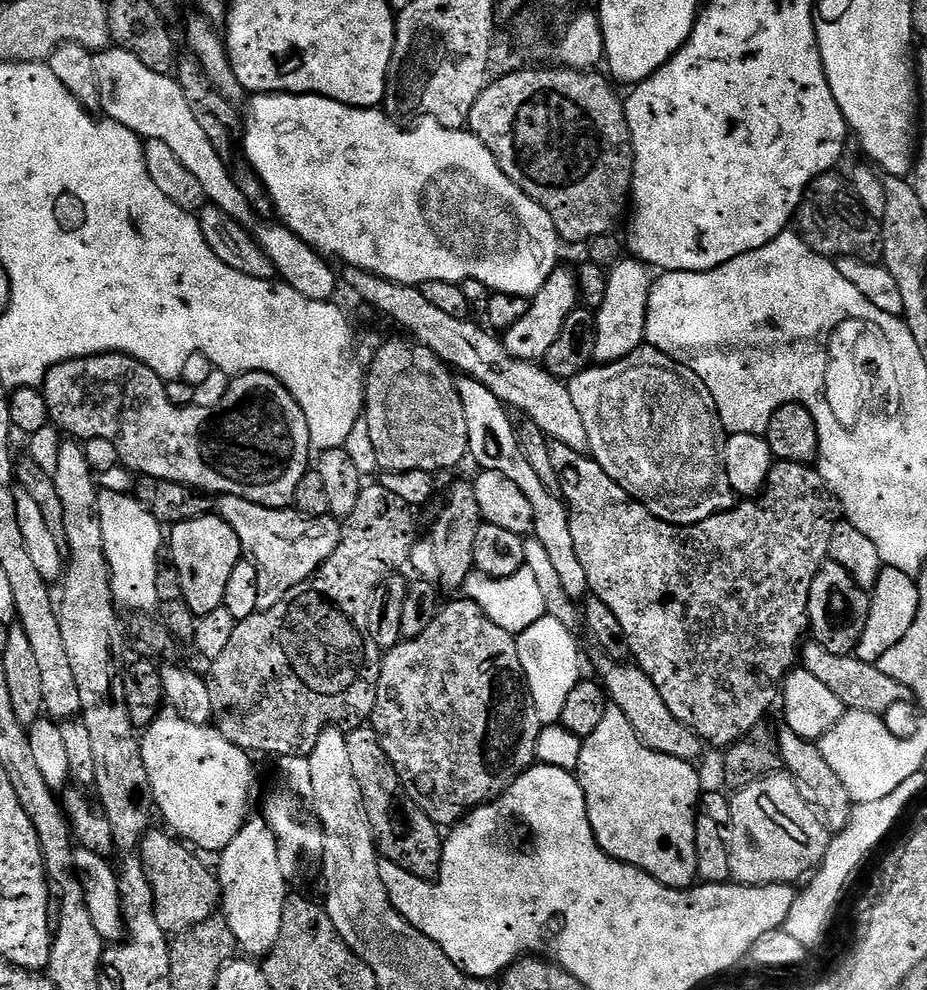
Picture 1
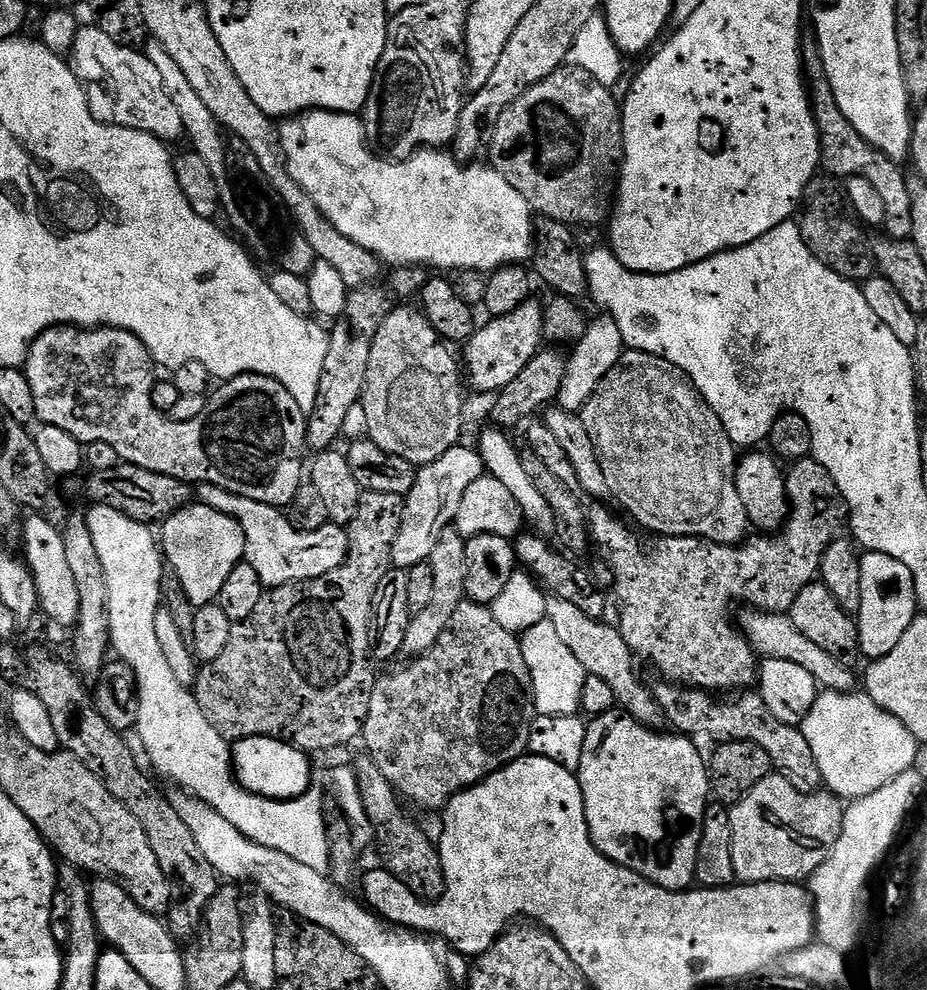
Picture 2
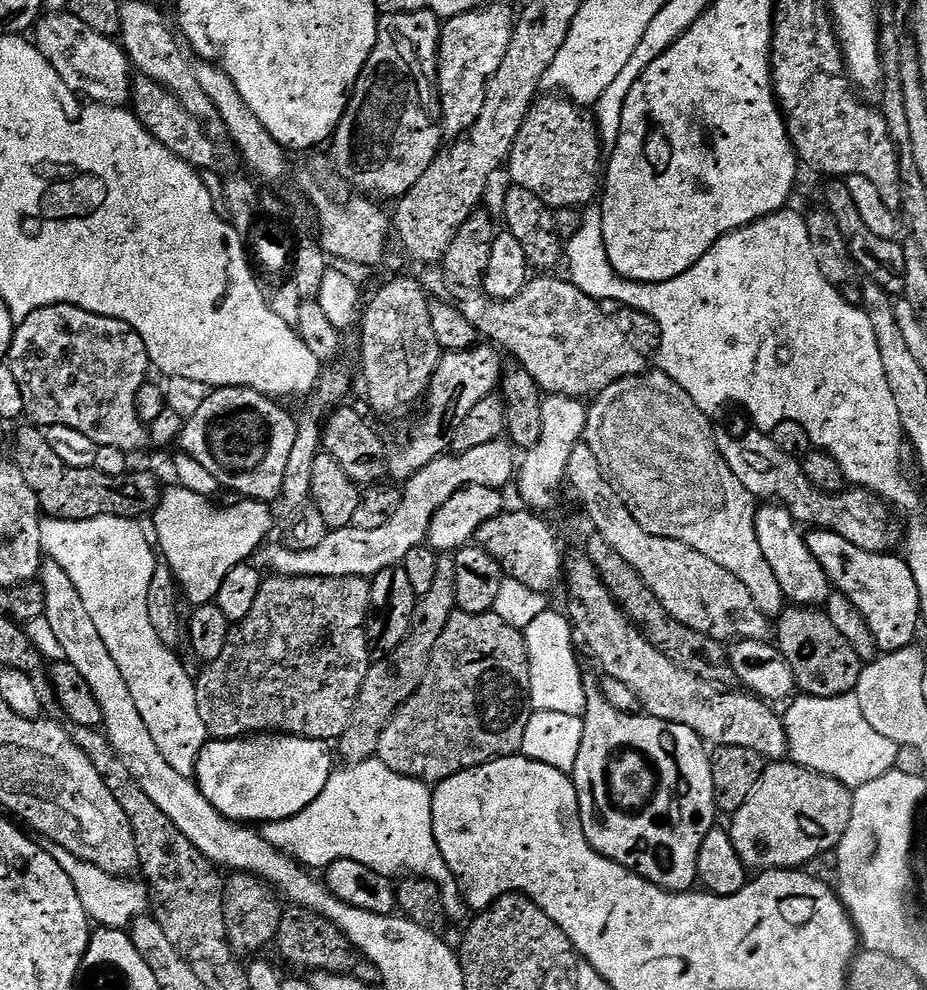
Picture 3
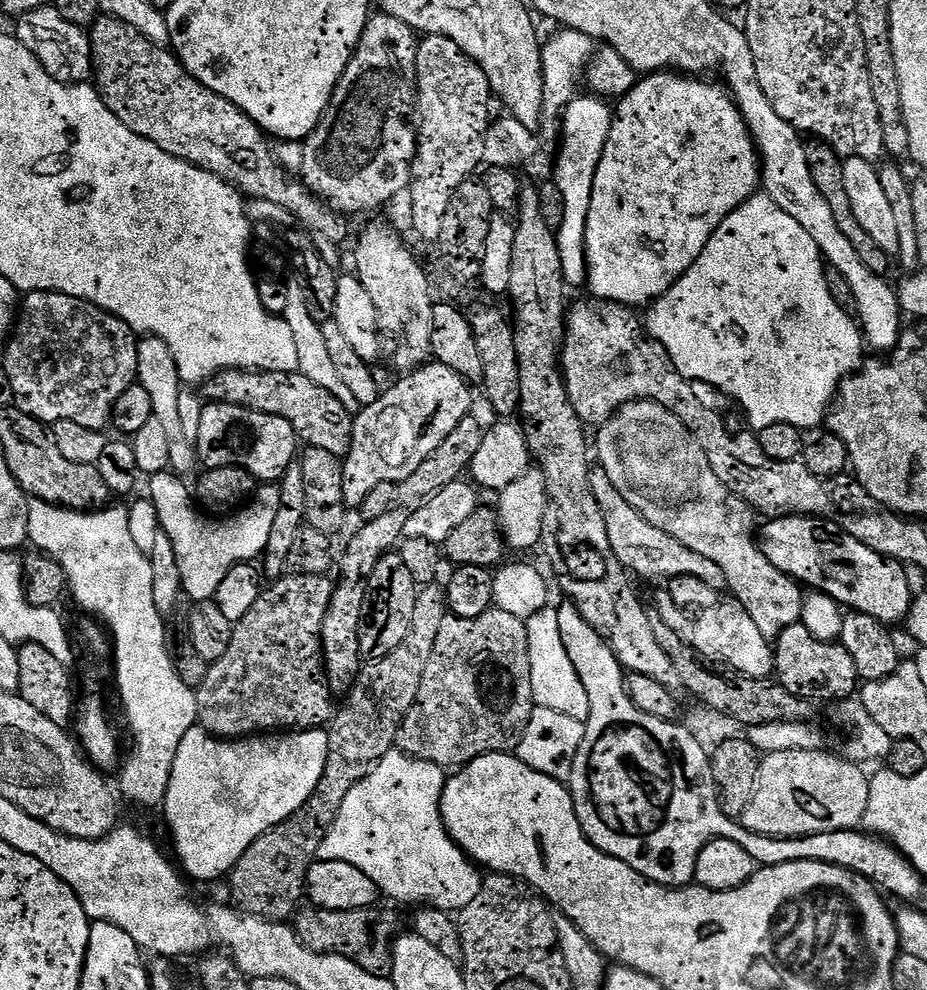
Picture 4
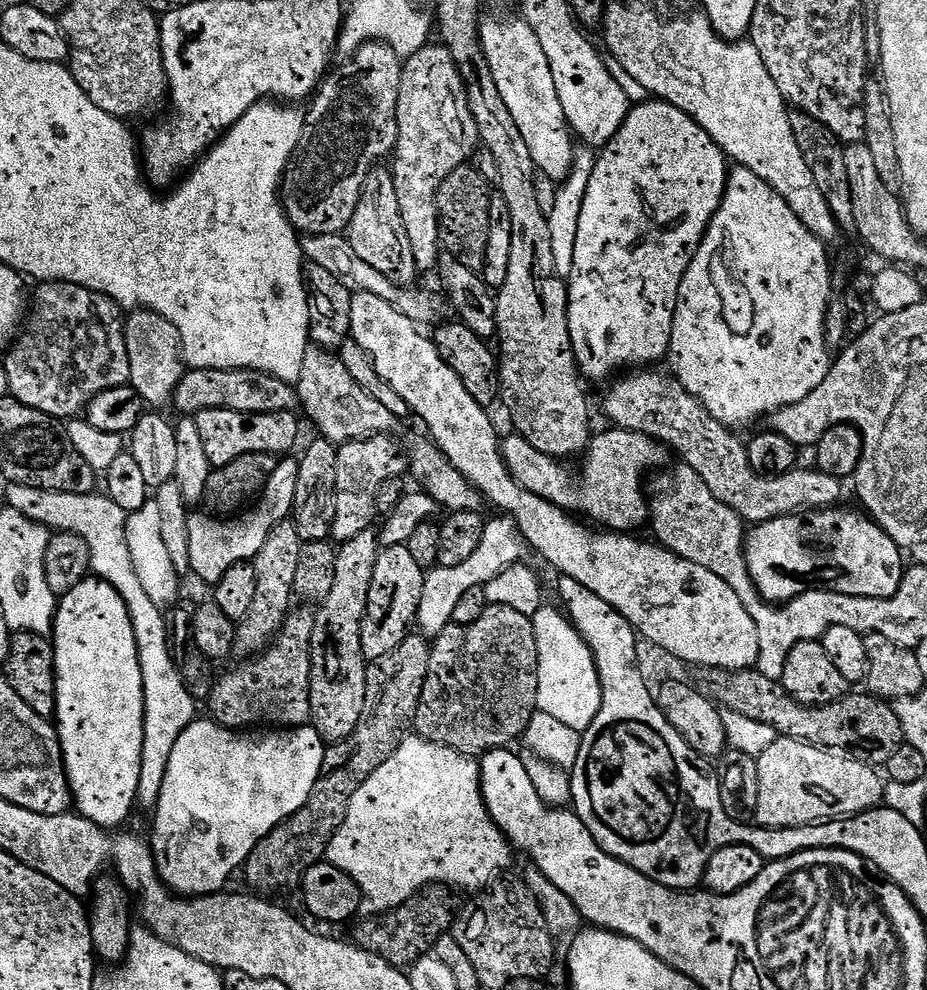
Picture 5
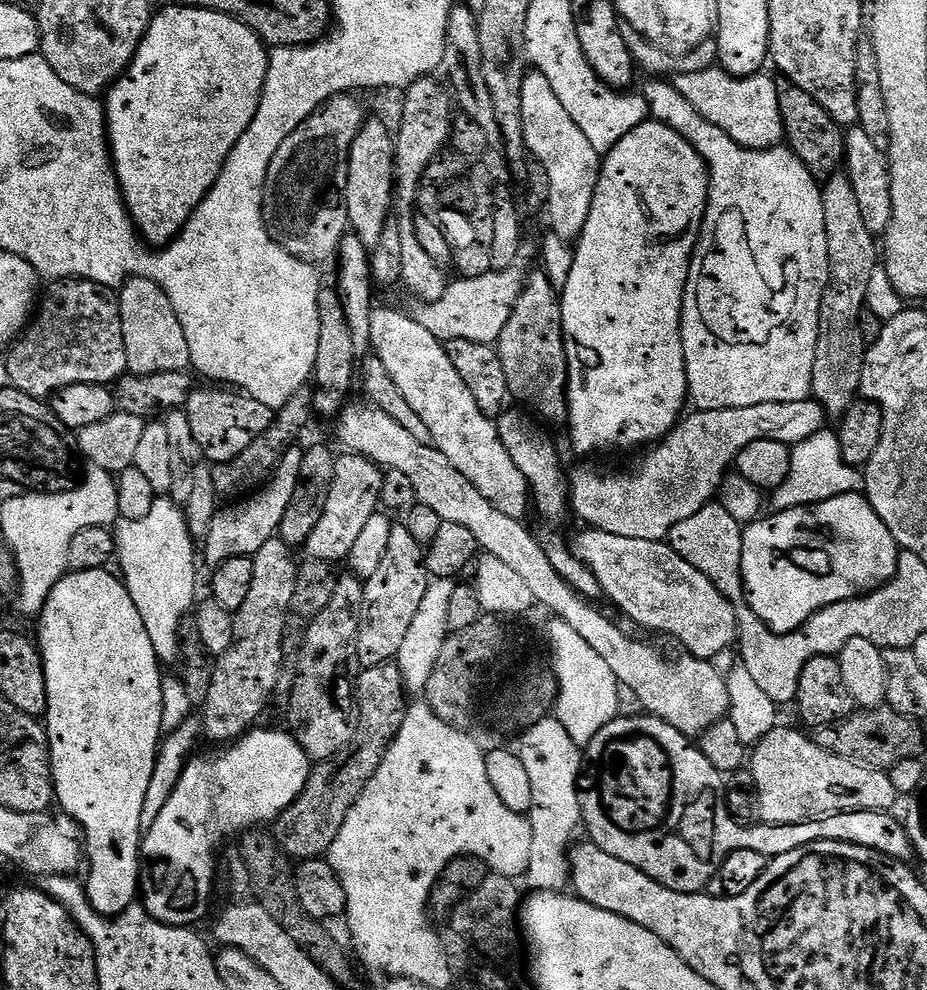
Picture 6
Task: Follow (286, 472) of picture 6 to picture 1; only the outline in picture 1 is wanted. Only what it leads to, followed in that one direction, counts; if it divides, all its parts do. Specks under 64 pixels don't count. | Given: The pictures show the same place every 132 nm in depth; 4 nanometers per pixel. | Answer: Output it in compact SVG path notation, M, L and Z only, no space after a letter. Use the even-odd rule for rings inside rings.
M218 514L199 516L183 520L170 528L171 563L182 582L182 594L197 618L210 614L210 610L221 607L226 594L226 582L234 566L242 559L238 534Z

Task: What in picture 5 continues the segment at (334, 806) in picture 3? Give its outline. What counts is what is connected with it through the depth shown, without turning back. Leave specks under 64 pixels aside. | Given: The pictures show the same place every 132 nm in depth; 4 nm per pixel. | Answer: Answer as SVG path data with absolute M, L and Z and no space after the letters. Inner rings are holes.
M409 734L396 753L382 762L350 798L346 818L328 844L326 860L354 878L361 897L372 903L373 913L379 914L407 905L429 886L483 890L503 873L500 871L511 862L512 855L514 849L508 837L492 820L484 801L479 763L473 757Z

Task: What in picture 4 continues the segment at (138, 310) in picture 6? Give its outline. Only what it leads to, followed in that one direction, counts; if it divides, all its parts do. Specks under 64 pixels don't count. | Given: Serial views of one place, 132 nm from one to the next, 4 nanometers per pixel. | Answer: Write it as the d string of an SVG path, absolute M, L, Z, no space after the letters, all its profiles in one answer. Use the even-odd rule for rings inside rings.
M144 336L136 346L134 372L139 384L150 393L150 398L154 402L154 416L160 419L162 426L166 426L166 434L170 434L171 471L185 478L191 477L190 474L195 470L196 464L198 468L198 453L195 443L185 437L181 415L178 414L182 381L176 356L170 350L170 346L166 346L166 342L162 342L156 336Z

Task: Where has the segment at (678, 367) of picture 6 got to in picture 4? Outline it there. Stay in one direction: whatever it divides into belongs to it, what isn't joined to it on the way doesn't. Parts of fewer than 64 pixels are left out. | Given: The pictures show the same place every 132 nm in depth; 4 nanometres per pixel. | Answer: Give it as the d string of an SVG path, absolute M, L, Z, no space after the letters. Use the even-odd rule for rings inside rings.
M671 70L667 72L654 72L645 75L643 78L637 79L636 85L633 89L625 94L618 100L618 103L614 108L614 115L612 118L612 129L610 130L608 141L606 142L604 156L601 158L600 164L598 164L597 174L594 178L594 186L592 187L592 201L590 202L590 210L588 211L588 226L587 232L584 235L584 246L586 249L586 255L588 258L588 279L586 281L587 287L592 287L592 292L597 301L611 302L614 304L623 304L633 310L639 309L639 304L645 304L645 306L651 305L653 302L661 299L667 294L673 286L675 286L686 273L694 266L694 262L702 254L702 250L710 242L710 238L718 230L718 226L722 226L722 222L730 215L737 206L745 204L751 196L757 195L758 189L762 184L762 161L760 159L760 153L756 145L755 140L752 137L752 130L748 124L744 121L744 115L740 113L740 107L736 104L736 101L732 99L731 95L719 83L716 84L703 84L703 79L693 78L688 74L677 74Z

